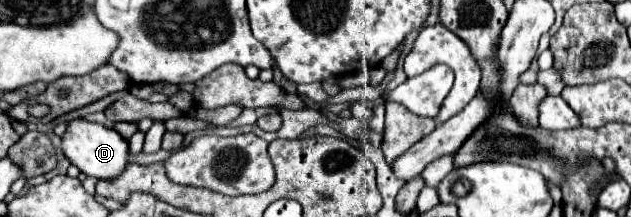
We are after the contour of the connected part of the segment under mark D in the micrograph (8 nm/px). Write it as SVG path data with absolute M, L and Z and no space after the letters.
M77 119L69 123L67 133L63 135L63 153L85 175L97 179L117 179L117 175L121 175L121 169L129 165L129 143L117 131L85 119Z

